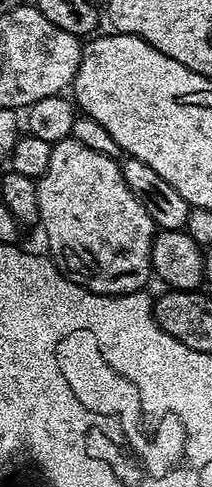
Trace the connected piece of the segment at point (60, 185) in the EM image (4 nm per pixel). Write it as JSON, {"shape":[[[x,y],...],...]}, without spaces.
{"shape":[[[70,138],[57,141],[56,144],[51,145],[49,170],[45,170],[45,174],[38,177],[37,180],[37,202],[39,203],[39,224],[41,229],[43,228],[44,234],[47,235],[48,250],[46,249],[46,251],[49,253],[50,259],[54,260],[57,267],[59,267],[59,271],[64,272],[73,282],[77,282],[83,288],[102,296],[124,296],[125,294],[142,292],[148,287],[146,285],[147,279],[152,279],[153,276],[151,251],[153,250],[157,229],[153,218],[149,218],[145,206],[141,206],[141,202],[137,202],[137,198],[133,198],[133,190],[129,190],[129,186],[125,182],[123,169],[118,159],[105,154],[97,154],[93,150],[89,150],[89,146],[81,146],[81,142]]]}

